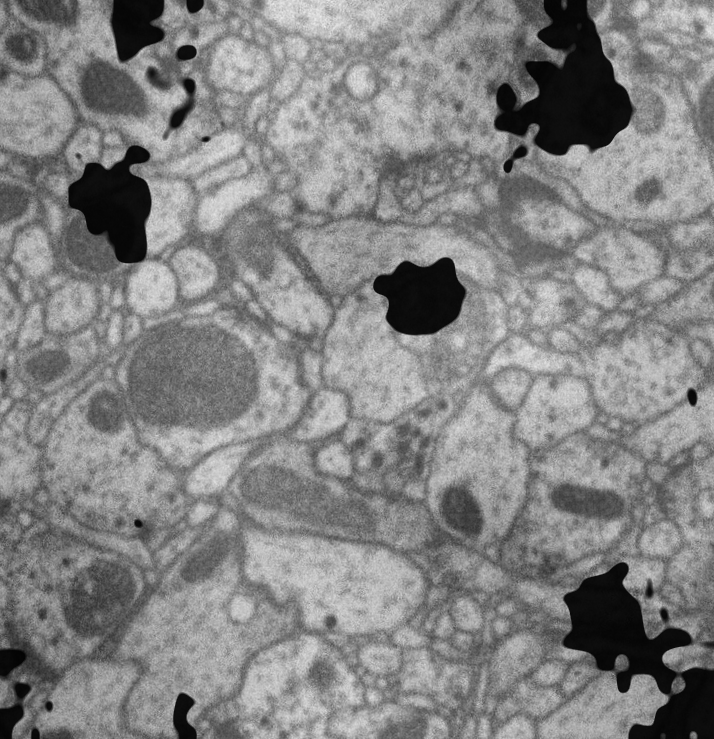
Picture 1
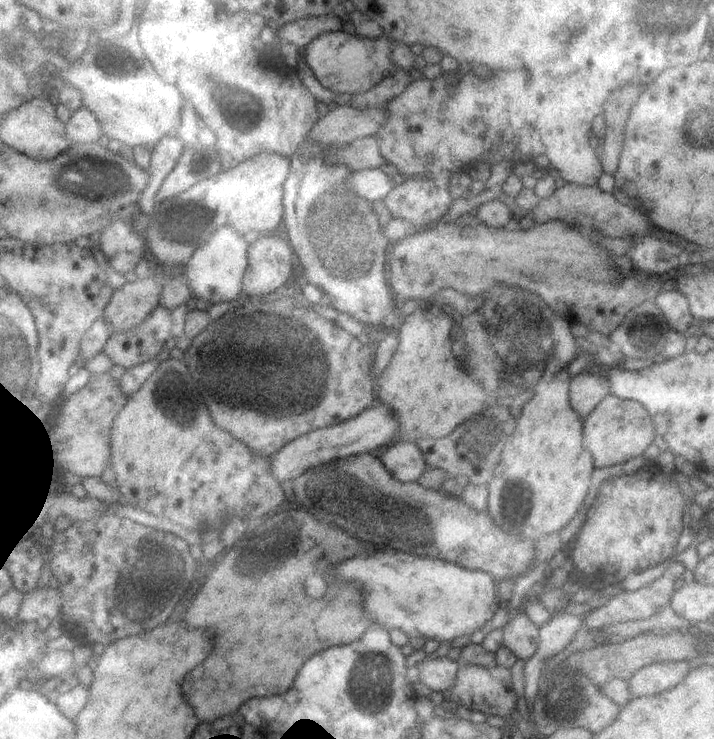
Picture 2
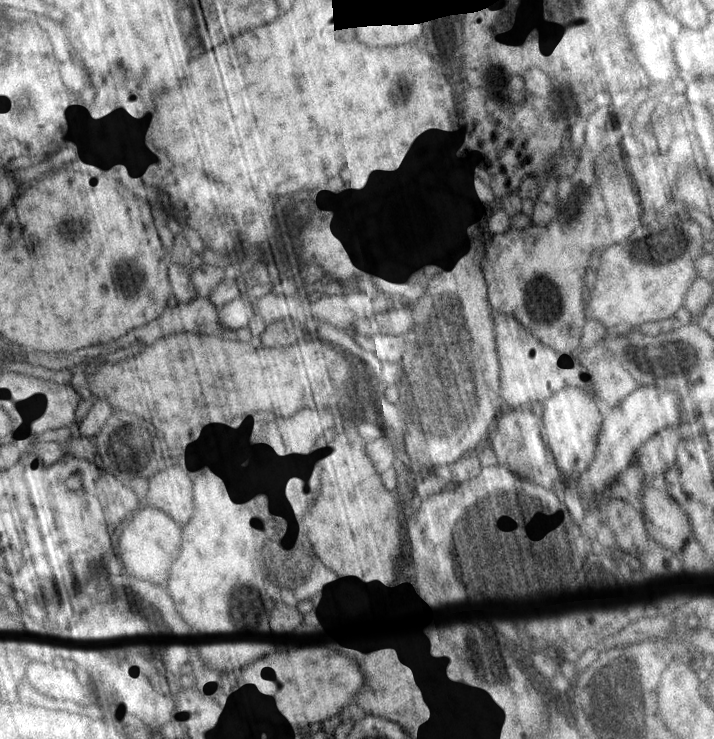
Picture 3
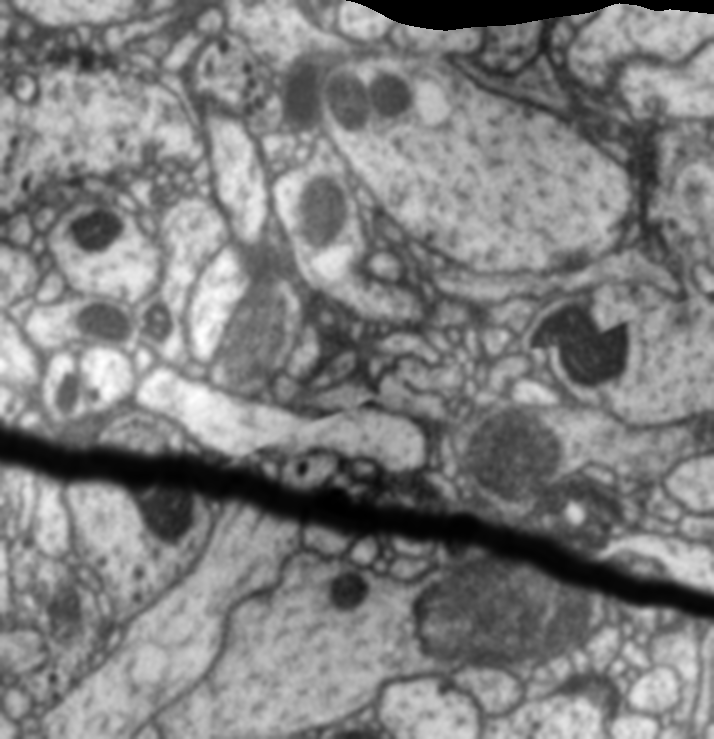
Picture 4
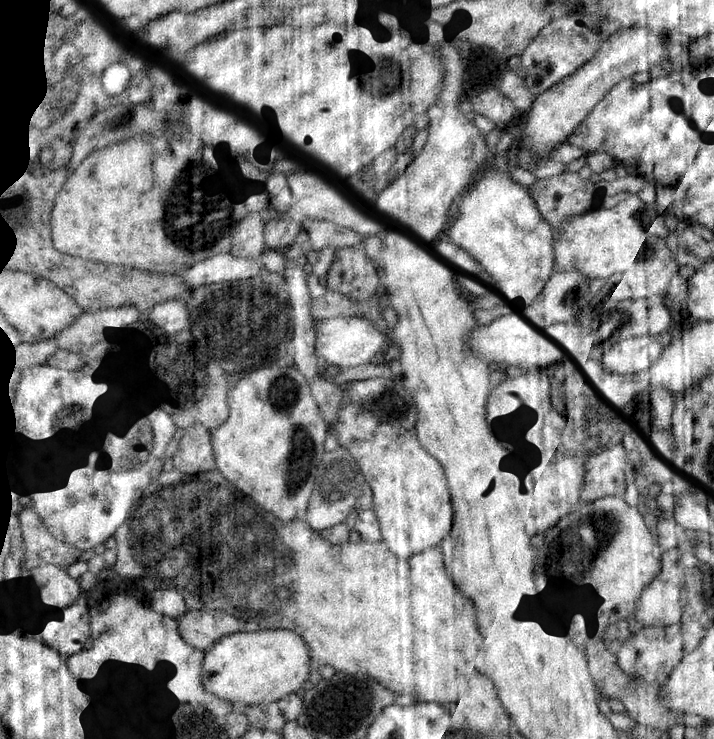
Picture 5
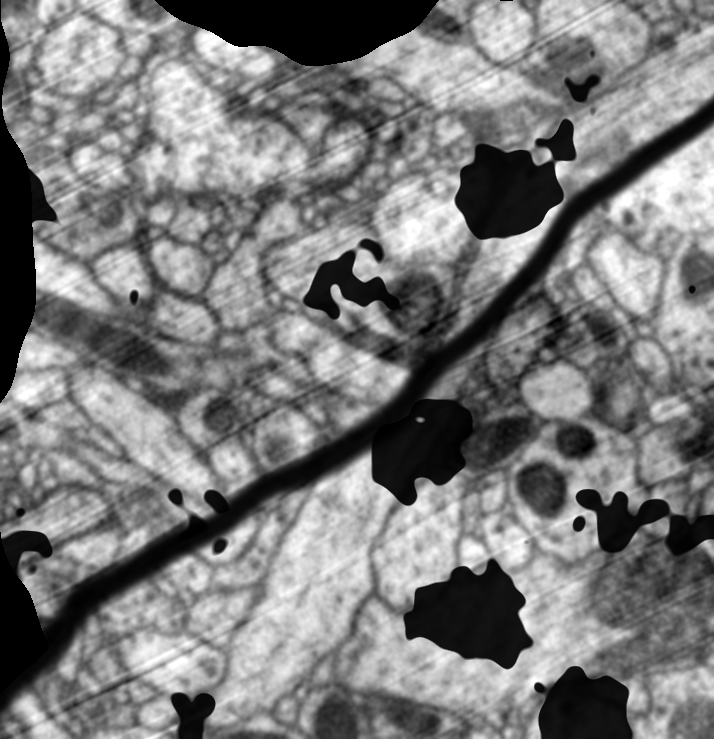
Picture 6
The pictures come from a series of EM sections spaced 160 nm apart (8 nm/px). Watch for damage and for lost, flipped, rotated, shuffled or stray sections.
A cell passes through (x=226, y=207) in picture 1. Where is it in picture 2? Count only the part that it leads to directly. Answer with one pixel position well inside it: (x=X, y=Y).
(x=371, y=184)

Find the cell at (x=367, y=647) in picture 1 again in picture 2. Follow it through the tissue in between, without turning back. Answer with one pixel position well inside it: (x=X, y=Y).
(x=439, y=674)

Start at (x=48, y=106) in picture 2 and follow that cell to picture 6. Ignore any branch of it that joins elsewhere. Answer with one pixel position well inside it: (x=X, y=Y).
(x=186, y=269)

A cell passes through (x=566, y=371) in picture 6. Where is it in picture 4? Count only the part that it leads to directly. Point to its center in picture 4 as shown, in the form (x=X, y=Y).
(x=256, y=438)

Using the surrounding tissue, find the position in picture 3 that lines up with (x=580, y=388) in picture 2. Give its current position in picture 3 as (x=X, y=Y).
(x=188, y=504)

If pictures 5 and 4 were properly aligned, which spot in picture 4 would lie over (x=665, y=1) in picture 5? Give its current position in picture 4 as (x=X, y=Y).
(x=149, y=9)

